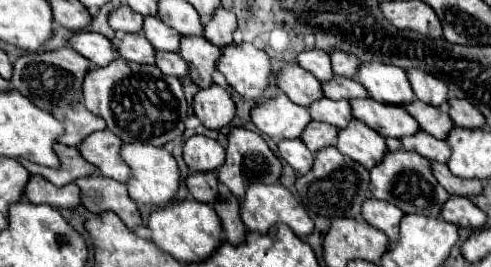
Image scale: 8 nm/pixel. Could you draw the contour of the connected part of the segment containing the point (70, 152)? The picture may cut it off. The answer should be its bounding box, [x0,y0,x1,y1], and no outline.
[21,144,99,186]

